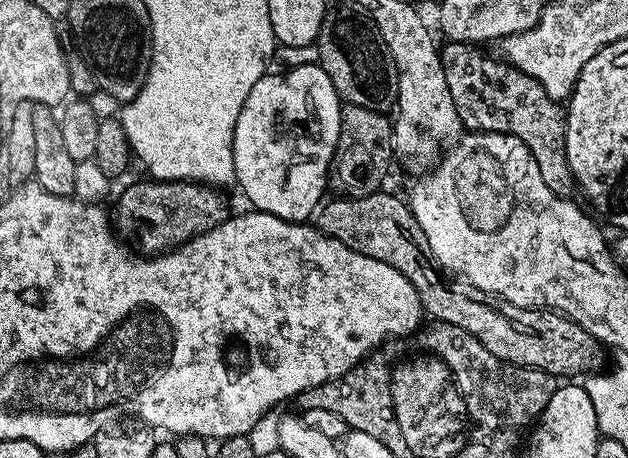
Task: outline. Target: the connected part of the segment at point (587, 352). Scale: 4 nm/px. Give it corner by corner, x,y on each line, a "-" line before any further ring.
378,191
366,197
338,196
333,199
337,201
326,200
315,214
316,228
326,233
328,237
337,237
344,245
351,247
351,251
359,251
359,255
367,255
371,259
379,259
379,263
387,263
387,267
395,267
395,271
399,271
399,275
403,275
411,283
411,287
415,287
422,310
428,316
430,313
433,321
451,323
470,332
475,339
479,339
479,343
483,343
483,347
487,347
487,351
491,351
491,355
495,355
501,361
512,365
525,365
529,369
541,369
545,373
553,374
557,379
573,379
576,378
573,377
576,373
588,375
600,370
606,364
604,363
606,350
601,342
595,340
587,331
583,331
583,327
579,327
579,323
575,323
571,318
563,317
560,313
548,309
524,309
506,301
498,303
491,299
488,293
476,289
474,285
468,283
452,285
451,282
444,281
433,260
427,235
423,235
423,227
419,227
419,223
413,218
408,204
402,198
400,201
399,198
385,192

